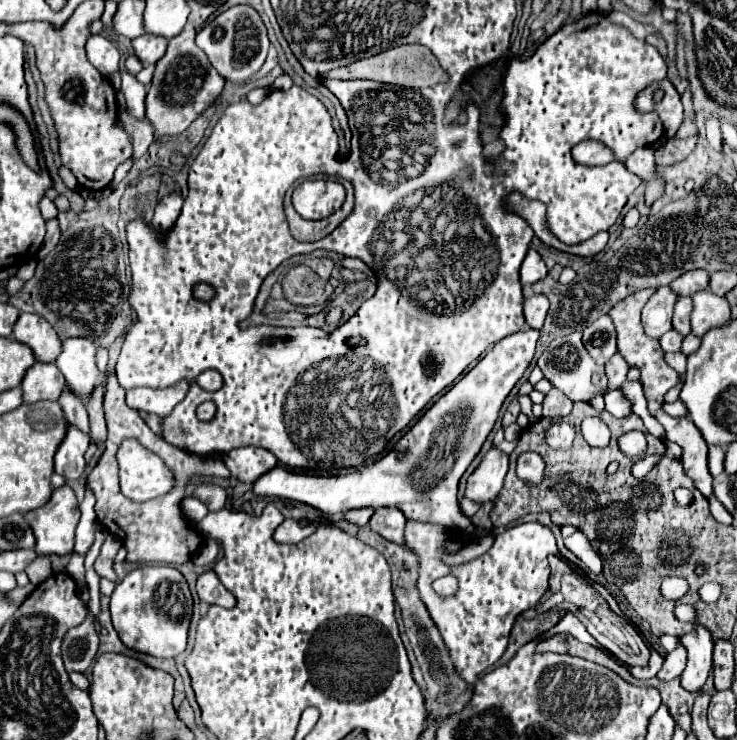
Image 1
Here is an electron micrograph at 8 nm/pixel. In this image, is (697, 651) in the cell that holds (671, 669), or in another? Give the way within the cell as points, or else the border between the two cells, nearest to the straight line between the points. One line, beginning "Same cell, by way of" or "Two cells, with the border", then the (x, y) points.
Two cells, with the border (679, 679), (680, 676), (684, 673), (684, 670), (687, 666), (687, 652), (686, 649), (680, 644)

